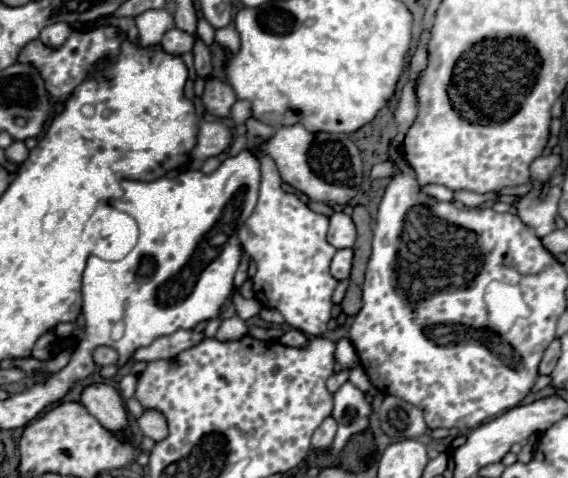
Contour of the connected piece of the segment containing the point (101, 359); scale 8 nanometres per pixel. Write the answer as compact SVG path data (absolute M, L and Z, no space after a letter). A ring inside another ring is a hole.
M96 348L94 350L94 362L98 366L110 366L110 364L118 364L118 352L114 348Z

